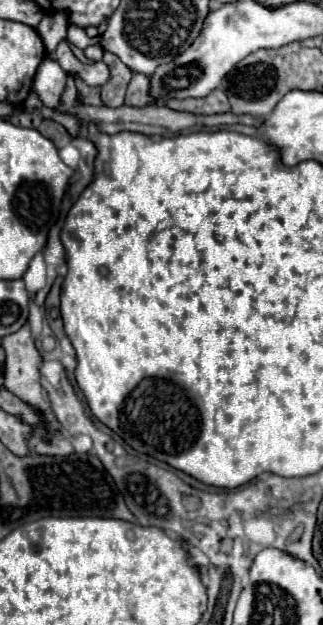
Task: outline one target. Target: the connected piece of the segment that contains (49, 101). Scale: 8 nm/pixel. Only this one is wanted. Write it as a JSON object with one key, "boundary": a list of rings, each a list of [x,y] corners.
{"boundary":[[[47,56],[35,74],[33,92],[47,108],[55,108],[61,102],[65,80],[67,80],[67,74],[61,70],[61,66],[55,62],[55,58]]]}

